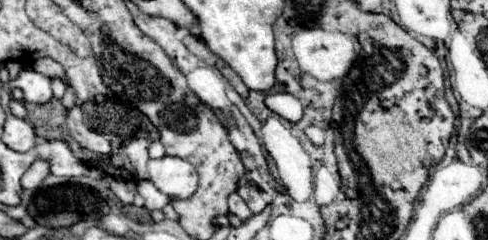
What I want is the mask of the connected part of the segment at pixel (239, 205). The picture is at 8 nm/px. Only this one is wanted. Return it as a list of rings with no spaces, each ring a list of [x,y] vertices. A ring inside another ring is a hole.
[[[231,193],[231,195],[229,195],[229,211],[235,213],[241,221],[245,221],[245,219],[249,219],[249,217],[253,215],[251,209],[247,207],[247,203],[245,203],[237,193]]]

